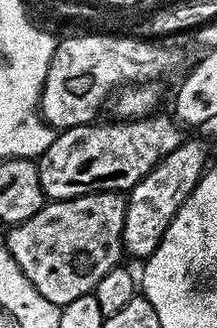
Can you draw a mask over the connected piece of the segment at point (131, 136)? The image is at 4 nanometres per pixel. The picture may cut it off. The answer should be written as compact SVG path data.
M151 113L147 117L67 127L37 158L44 195L53 202L72 200L92 192L127 193L186 138L181 124L171 115Z

